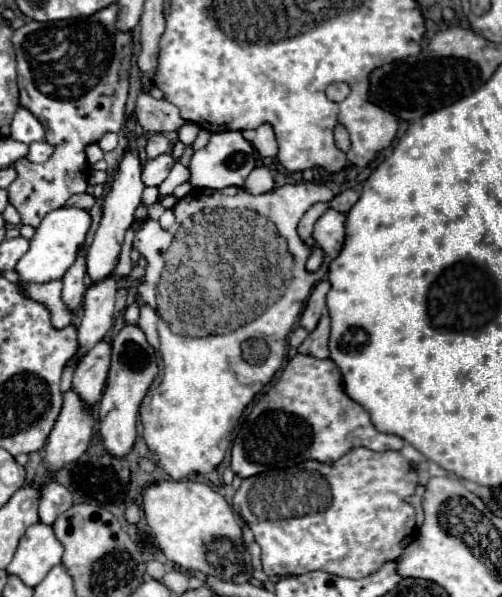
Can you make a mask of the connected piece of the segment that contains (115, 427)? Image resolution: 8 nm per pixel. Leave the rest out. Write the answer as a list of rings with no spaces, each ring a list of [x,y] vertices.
[[[137,324],[123,326],[119,334],[113,338],[111,346],[113,346],[113,354],[111,354],[107,388],[99,402],[101,436],[105,440],[105,448],[109,450],[109,454],[127,456],[135,442],[135,420],[137,420],[139,404],[157,374],[157,356]]]

